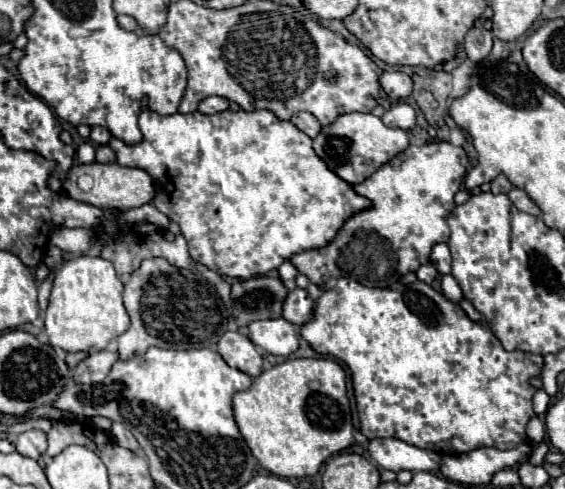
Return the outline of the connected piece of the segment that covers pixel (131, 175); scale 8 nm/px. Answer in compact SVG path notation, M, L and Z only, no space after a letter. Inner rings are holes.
M100 162L76 164L76 166L72 166L72 168L68 170L68 174L66 174L64 182L62 182L62 190L64 190L70 198L74 198L74 200L78 200L78 202L92 204L92 206L96 206L96 208L100 208L100 210L108 210L108 208L116 208L116 210L138 208L138 206L150 202L150 200L154 198L154 194L156 194L154 182L152 182L152 178L150 178L144 170L120 166L118 162L114 162L114 164L100 164ZM82 174L92 176L92 180L94 180L92 190L88 190L88 192L82 192L82 190L78 188L78 184L76 184L78 176L82 176Z

